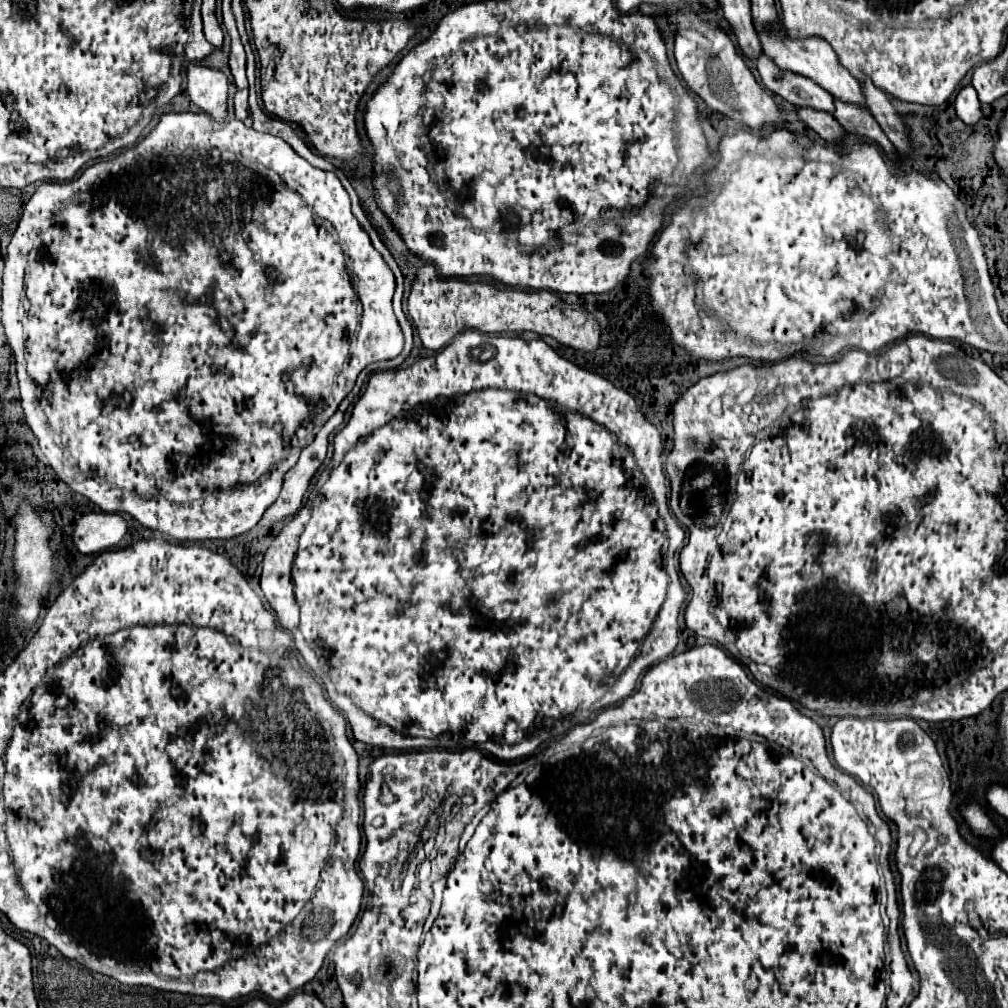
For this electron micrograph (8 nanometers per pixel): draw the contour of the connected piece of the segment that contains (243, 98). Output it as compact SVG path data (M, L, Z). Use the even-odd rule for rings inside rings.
M242 89L234 95L234 111L236 111L236 119L252 127L252 117L250 117L250 107L248 107L248 89Z

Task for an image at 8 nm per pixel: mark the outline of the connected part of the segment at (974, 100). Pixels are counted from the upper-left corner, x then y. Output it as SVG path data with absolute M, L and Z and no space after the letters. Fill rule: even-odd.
M972 85L964 87L958 97L956 97L956 115L966 123L966 125L976 125L982 117L980 111L980 101L976 95L976 89Z

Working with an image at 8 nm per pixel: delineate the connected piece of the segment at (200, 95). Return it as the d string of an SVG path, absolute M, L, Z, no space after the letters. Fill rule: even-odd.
M204 65L188 67L188 95L190 99L208 113L214 121L224 123L228 115L228 77Z

